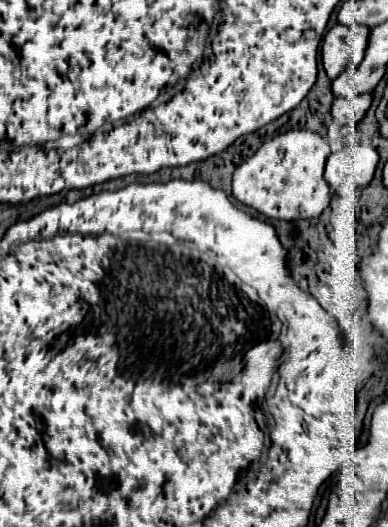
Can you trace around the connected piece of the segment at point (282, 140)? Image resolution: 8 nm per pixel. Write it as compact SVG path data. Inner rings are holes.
M288 131L264 143L250 159L234 171L234 197L270 219L312 219L330 203L330 187L324 183L324 163L330 155L328 143L312 131Z

